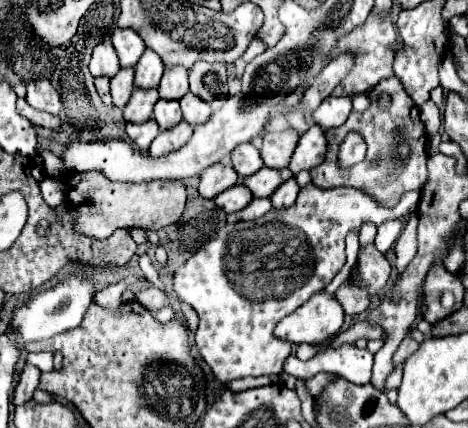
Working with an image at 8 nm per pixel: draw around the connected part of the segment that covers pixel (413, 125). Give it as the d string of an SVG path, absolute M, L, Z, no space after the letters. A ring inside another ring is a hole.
M396 77L384 79L370 93L370 109L366 109L364 113L352 111L348 121L342 127L326 131L328 153L326 153L324 163L310 169L312 183L318 187L324 187L324 189L328 189L328 187L356 187L356 189L368 193L380 205L392 207L398 203L398 199L404 191L422 189L422 185L428 181L428 169L426 169L428 137L424 137L424 135L426 133L424 133L424 125L418 117L418 107L412 105L412 99L404 93L400 81L396 81ZM380 95L390 95L390 99L392 99L390 107L380 107L376 103L376 99ZM352 131L362 135L362 139L368 145L368 153L362 163L342 169L338 165L338 149L340 149L340 143L344 141L344 137ZM374 157L380 157L378 167L370 167L370 161Z

